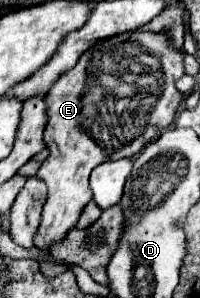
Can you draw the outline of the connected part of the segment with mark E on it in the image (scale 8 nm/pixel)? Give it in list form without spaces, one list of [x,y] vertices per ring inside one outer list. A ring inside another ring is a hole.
[[[126,32],[124,36],[104,40],[104,44],[100,44],[100,52],[102,52],[102,46],[110,48],[108,52],[112,52],[112,56],[108,60],[112,64],[104,64],[102,68],[102,54],[84,52],[78,64],[56,80],[56,84],[52,86],[52,90],[44,100],[46,114],[48,114],[48,122],[44,128],[44,142],[50,150],[50,156],[44,160],[44,164],[36,172],[36,178],[46,182],[48,186],[48,198],[46,198],[40,228],[34,240],[34,246],[40,250],[48,250],[50,244],[58,244],[76,226],[80,212],[92,200],[92,190],[88,184],[88,176],[92,168],[96,168],[106,160],[120,160],[120,158],[130,158],[140,154],[148,142],[152,142],[162,130],[166,130],[174,122],[176,108],[182,102],[182,94],[176,90],[174,80],[184,76],[184,68],[182,68],[184,54],[182,50],[176,52],[170,48],[164,32],[158,32],[158,34]],[[102,70],[104,74],[110,74],[118,80],[102,80]],[[124,98],[128,100],[128,108],[116,108],[116,104]]]

